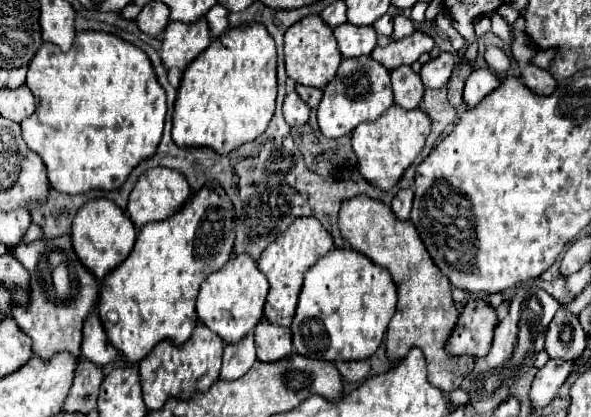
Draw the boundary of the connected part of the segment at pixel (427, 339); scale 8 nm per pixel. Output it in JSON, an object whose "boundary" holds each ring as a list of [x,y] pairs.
{"boundary":[[[358,195],[356,199],[344,203],[344,207],[340,209],[338,227],[350,249],[384,267],[396,283],[398,307],[386,333],[386,357],[390,365],[402,361],[412,347],[418,347],[428,363],[428,381],[438,387],[444,397],[448,397],[454,389],[460,387],[462,379],[472,373],[476,361],[474,357],[456,357],[446,351],[448,337],[452,335],[460,315],[450,295],[452,287],[448,277],[442,275],[440,269],[432,263],[412,223],[398,221],[390,207],[376,199]]]}

